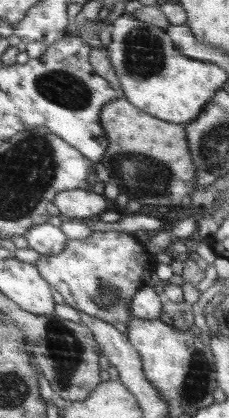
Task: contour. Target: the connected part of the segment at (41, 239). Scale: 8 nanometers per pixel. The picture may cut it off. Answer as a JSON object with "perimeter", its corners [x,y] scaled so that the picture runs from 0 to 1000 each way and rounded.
{"perimeter":[[[218,531],[148,541],[118,560],[131,591],[175,600],[188,610],[253,610],[288,598],[297,567],[266,543]]]}

